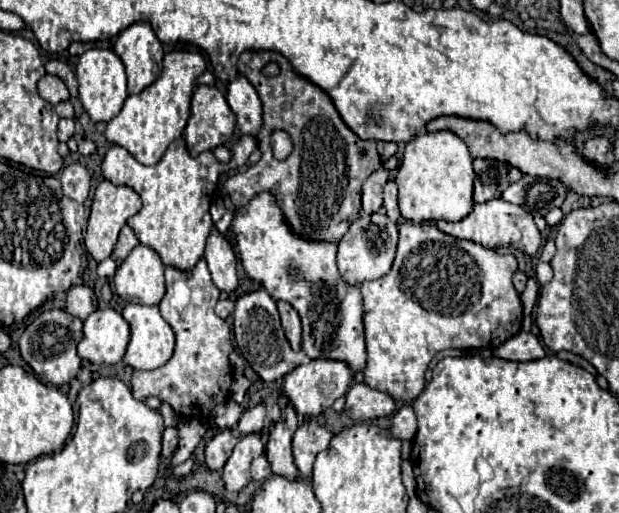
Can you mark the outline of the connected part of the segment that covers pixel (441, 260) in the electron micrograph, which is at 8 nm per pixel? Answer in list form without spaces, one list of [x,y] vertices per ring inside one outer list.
[[[403,223],[399,227],[399,245],[391,271],[375,281],[363,281],[361,295],[365,305],[367,365],[363,379],[367,385],[387,391],[395,401],[411,403],[425,387],[429,361],[443,349],[483,349],[499,347],[521,329],[523,307],[513,287],[517,259],[497,255],[473,241],[461,241],[437,229],[435,223]]]

